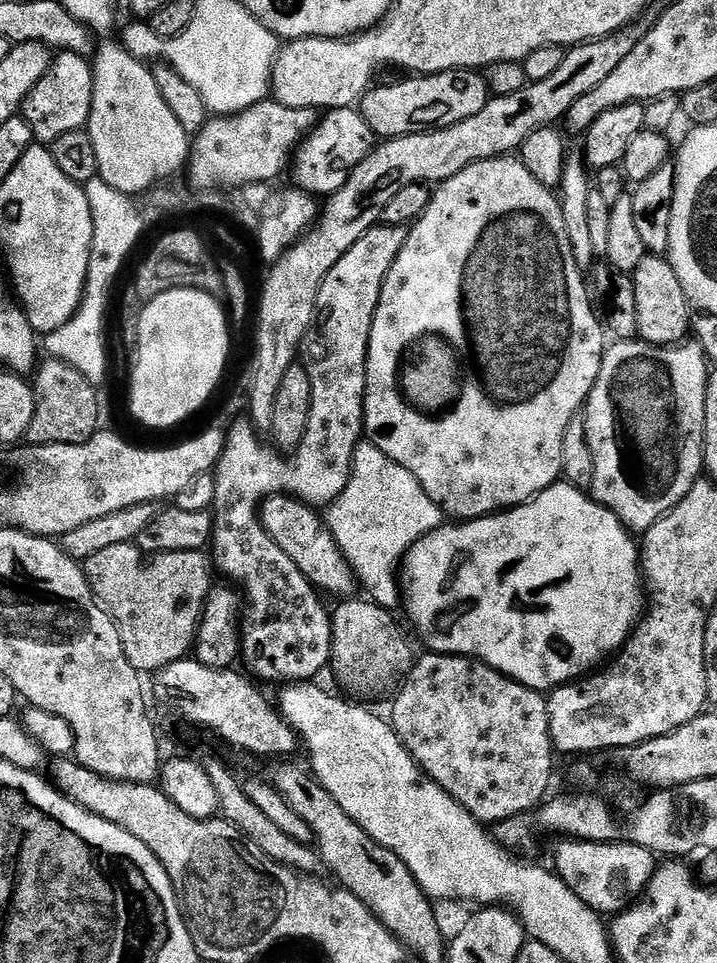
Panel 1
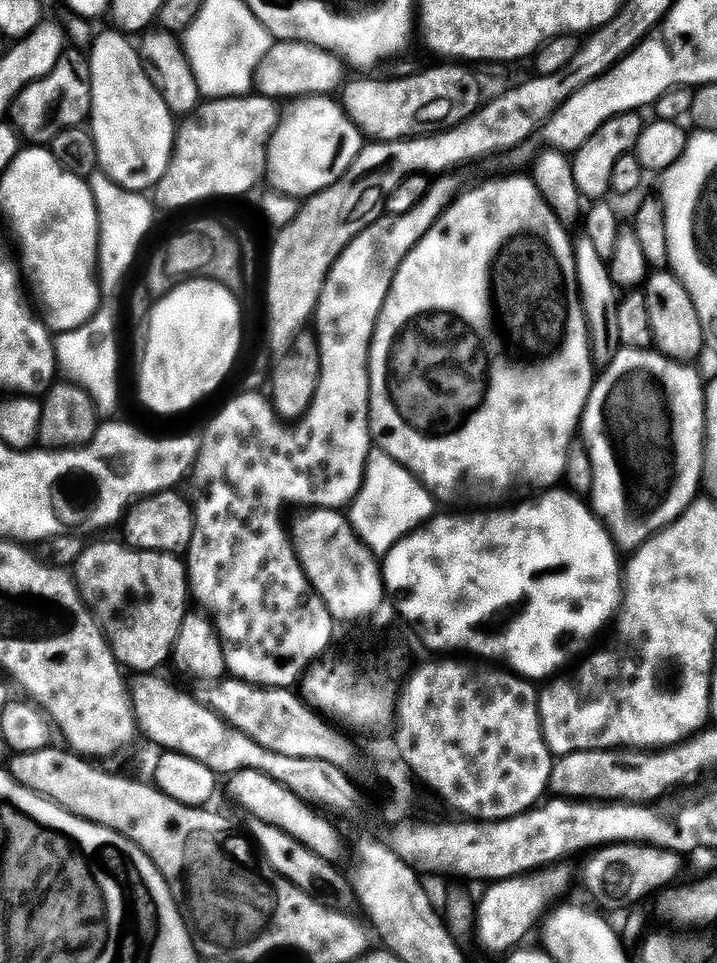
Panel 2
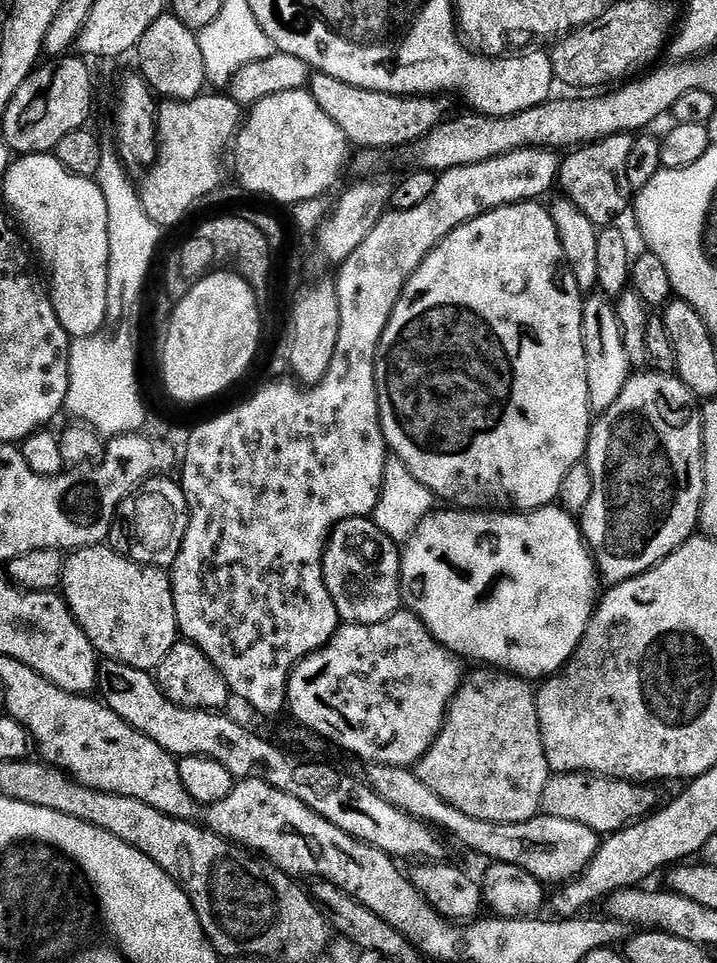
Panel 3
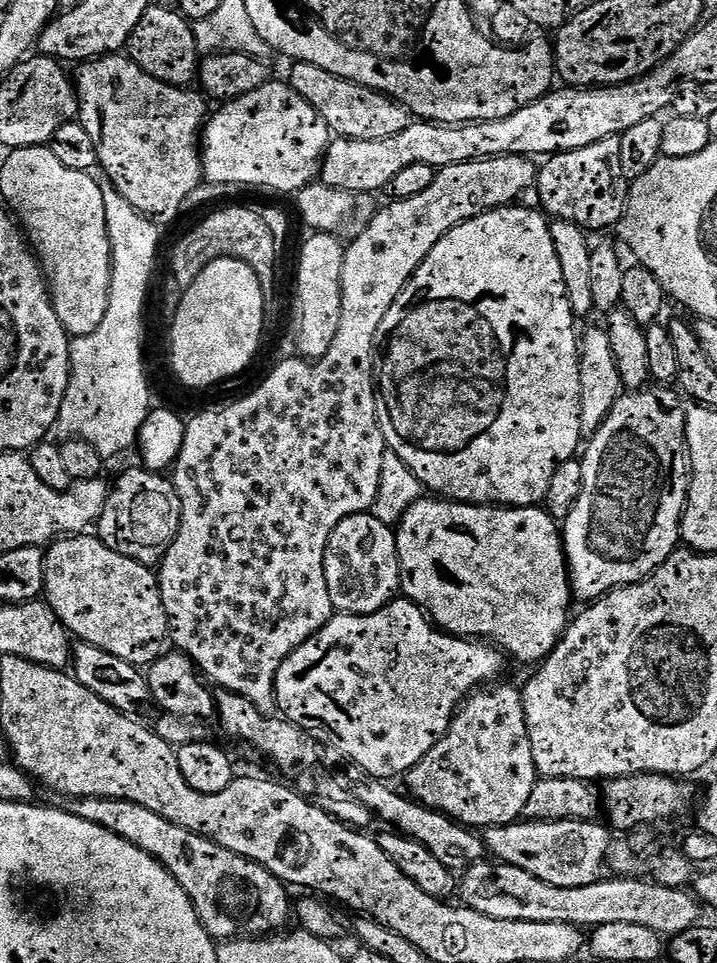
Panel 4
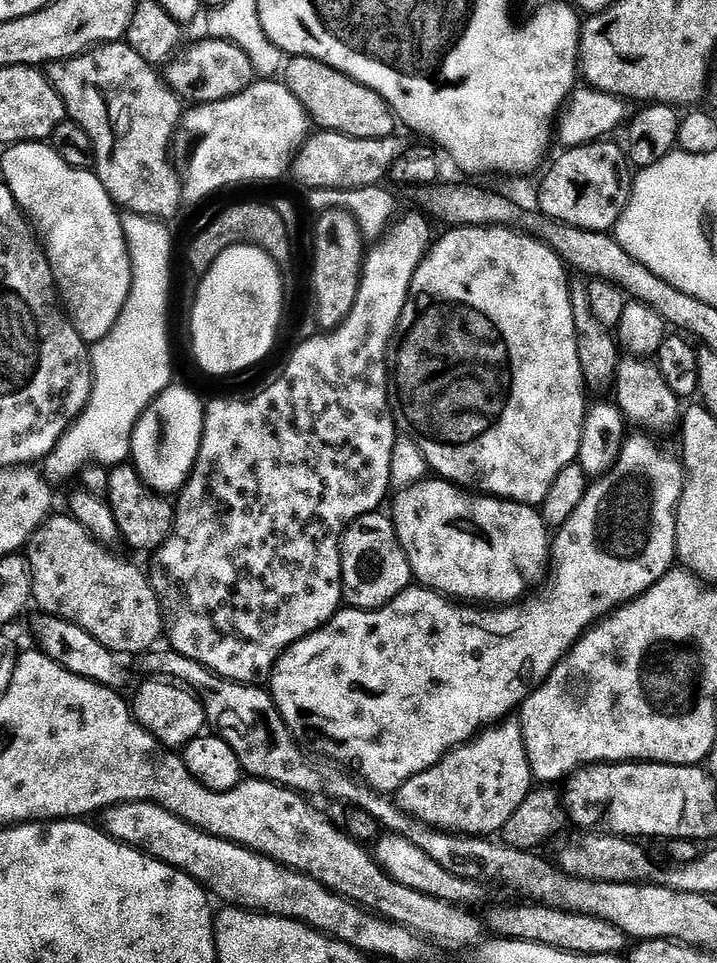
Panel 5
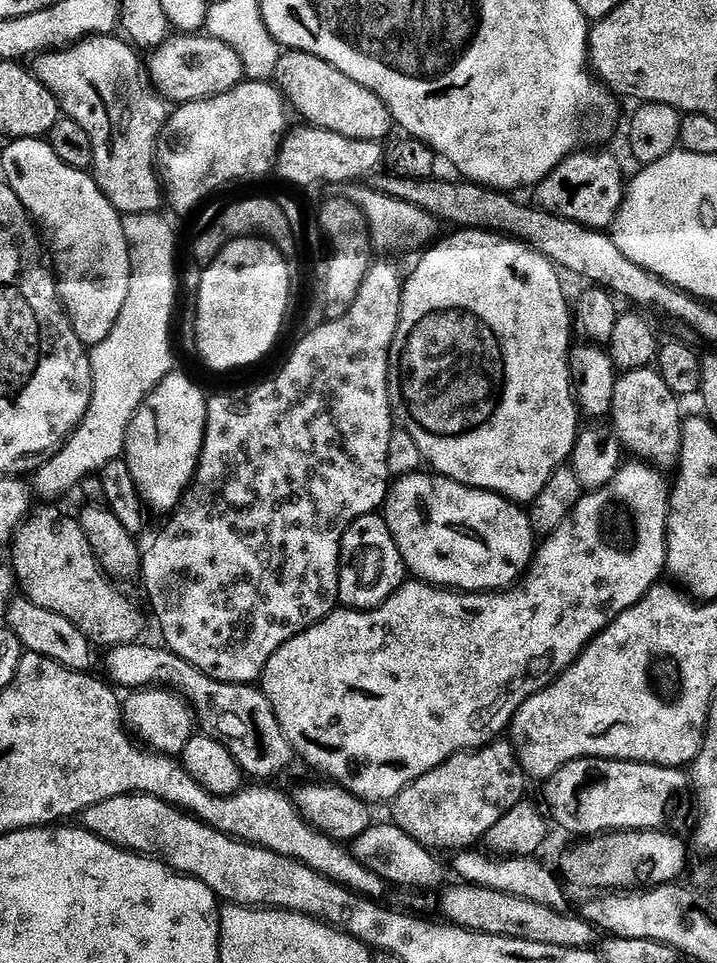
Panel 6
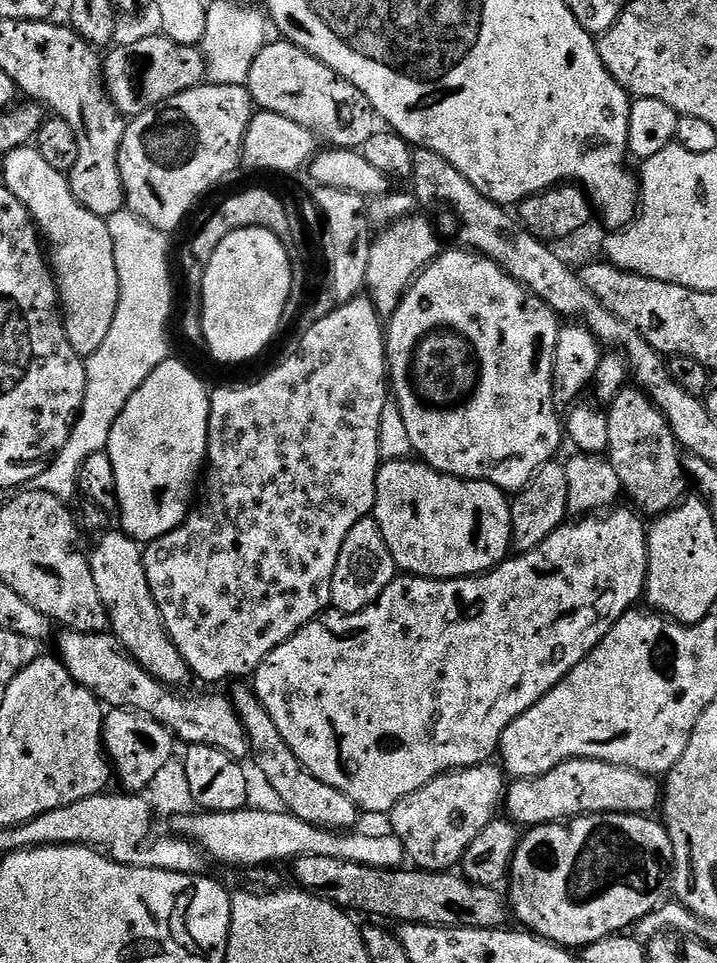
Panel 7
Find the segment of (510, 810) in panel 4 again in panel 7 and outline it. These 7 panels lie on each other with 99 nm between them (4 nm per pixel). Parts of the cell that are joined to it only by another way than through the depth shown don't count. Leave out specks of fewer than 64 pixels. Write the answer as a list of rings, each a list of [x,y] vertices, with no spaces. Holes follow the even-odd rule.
[[[485,762],[475,768],[461,768],[451,774],[437,776],[392,808],[391,831],[402,842],[405,857],[413,860],[417,869],[446,872],[463,861],[470,842],[486,830],[488,823],[497,815],[496,807],[501,807],[506,795],[505,773],[497,768],[492,762]]]

